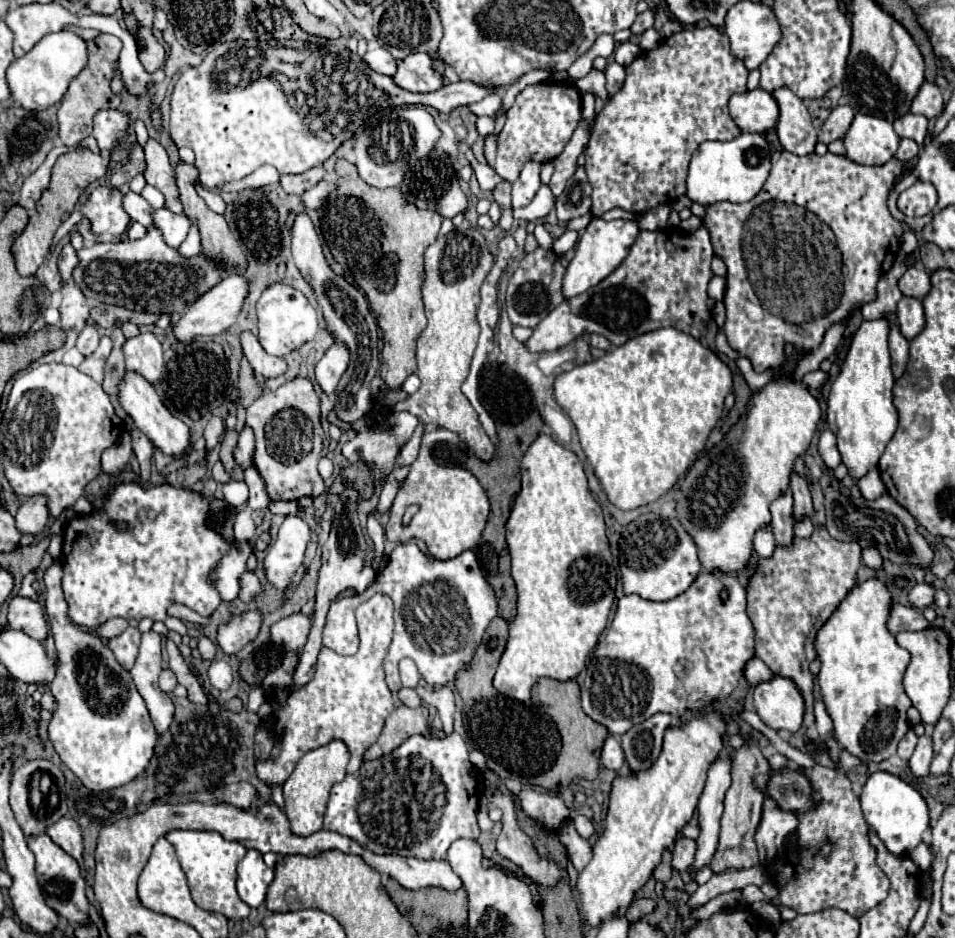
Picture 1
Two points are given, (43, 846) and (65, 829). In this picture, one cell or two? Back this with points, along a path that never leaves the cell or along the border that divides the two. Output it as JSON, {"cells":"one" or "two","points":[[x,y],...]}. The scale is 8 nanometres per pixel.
{"cells":"two","points":[[46,833],[51,837],[55,845],[59,845],[65,853],[68,853],[83,867]]}

